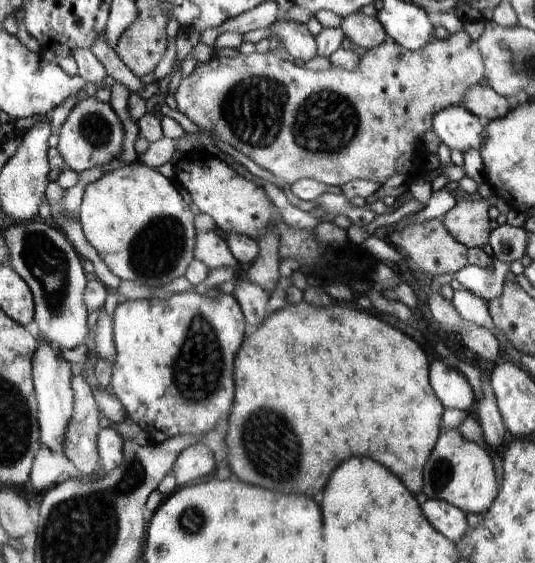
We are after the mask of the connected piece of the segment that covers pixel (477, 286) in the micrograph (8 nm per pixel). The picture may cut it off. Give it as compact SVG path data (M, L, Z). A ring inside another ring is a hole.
M490 252L489 257L494 260L491 268L478 267L469 263L457 272L434 276L433 279L436 279L440 285L450 284L453 280L457 280L465 290L481 298L488 306L489 302L501 296L506 283L507 272L510 271L509 264L495 259Z

